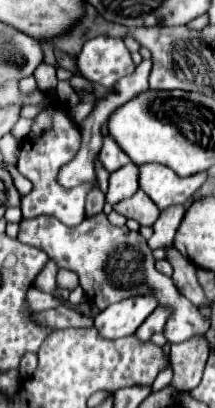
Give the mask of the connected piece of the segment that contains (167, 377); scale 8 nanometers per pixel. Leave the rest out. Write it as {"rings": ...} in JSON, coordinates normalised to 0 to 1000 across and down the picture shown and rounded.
{"rings":[[[795,897],[772,900],[763,909],[749,909],[716,939],[707,941],[707,961],[730,961],[781,946],[795,939],[805,924],[805,909]]]}

